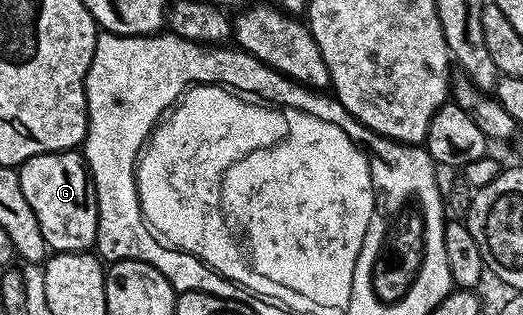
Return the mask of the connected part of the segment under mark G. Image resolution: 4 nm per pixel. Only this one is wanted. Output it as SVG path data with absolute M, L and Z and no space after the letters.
M62 150L55 154L31 156L19 167L19 184L23 188L23 196L27 196L27 204L31 204L31 212L35 212L35 220L39 220L39 228L43 232L46 247L53 252L85 252L97 241L97 193L93 190L93 180L89 176L89 167L84 153L77 150Z

